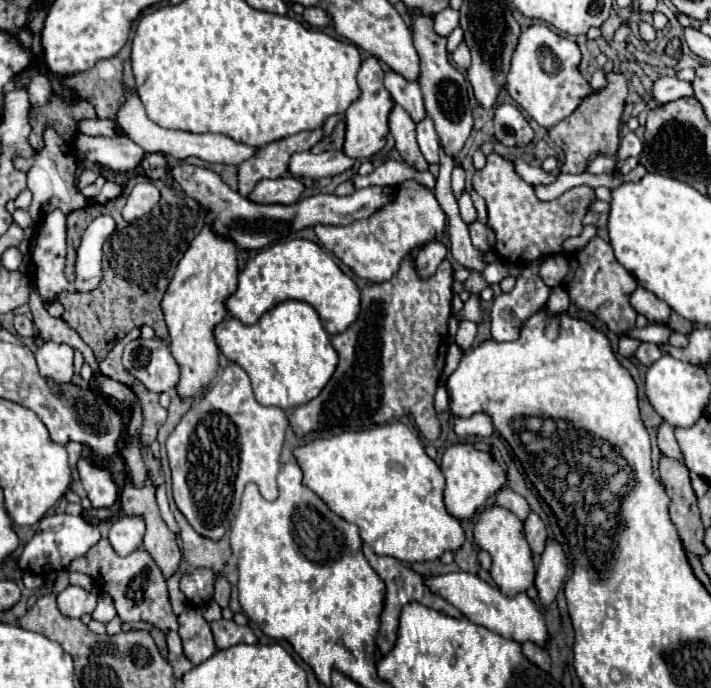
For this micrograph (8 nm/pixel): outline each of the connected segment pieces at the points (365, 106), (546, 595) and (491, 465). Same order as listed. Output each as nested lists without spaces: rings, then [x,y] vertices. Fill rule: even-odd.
[[[368,57],[362,61],[362,67],[358,71],[358,85],[360,85],[360,99],[354,101],[346,111],[346,141],[344,141],[344,153],[352,159],[364,159],[376,155],[386,145],[386,135],[390,133],[388,117],[390,109],[394,107],[394,99],[390,97],[388,89],[382,85],[384,71],[380,67],[380,61],[376,57]]]
[[[554,541],[548,543],[542,553],[542,559],[540,559],[540,565],[536,571],[536,581],[534,581],[534,585],[538,589],[538,599],[544,607],[554,603],[556,593],[566,579],[566,573],[568,573],[568,565],[566,565],[562,547]]]
[[[458,443],[448,447],[442,455],[440,469],[446,477],[446,489],[444,489],[446,509],[458,519],[470,519],[480,507],[486,505],[488,497],[498,493],[506,483],[506,473],[494,461],[494,457],[486,451],[476,451],[470,443]]]

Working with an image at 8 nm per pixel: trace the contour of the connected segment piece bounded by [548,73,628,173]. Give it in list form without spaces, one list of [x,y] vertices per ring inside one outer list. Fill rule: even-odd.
[[[608,73],[608,85],[602,91],[592,93],[582,101],[582,105],[558,125],[548,129],[554,145],[560,145],[564,151],[564,163],[560,167],[562,173],[582,173],[586,167],[586,159],[590,153],[598,151],[604,155],[612,155],[620,145],[620,121],[628,97],[628,79],[624,73]]]

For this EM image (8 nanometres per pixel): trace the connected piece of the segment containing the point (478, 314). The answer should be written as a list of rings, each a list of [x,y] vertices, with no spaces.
[[[474,295],[472,299],[468,299],[464,303],[464,307],[460,311],[454,313],[456,319],[468,319],[468,321],[474,321],[474,323],[480,323],[482,321],[482,309],[480,309],[480,299]]]

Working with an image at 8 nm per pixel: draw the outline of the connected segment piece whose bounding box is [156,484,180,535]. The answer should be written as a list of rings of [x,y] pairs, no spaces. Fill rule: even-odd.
[[[162,484],[160,487],[157,488],[156,500],[162,518],[168,525],[169,529],[171,531],[174,531],[174,533],[178,535],[180,533],[180,529],[174,519],[174,516],[172,516],[172,512],[170,511],[169,502],[166,493],[166,487],[164,484]]]

